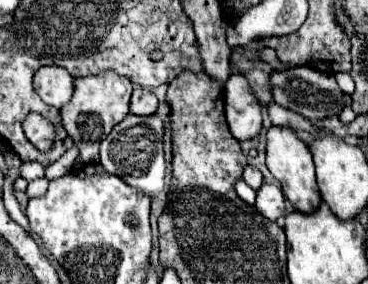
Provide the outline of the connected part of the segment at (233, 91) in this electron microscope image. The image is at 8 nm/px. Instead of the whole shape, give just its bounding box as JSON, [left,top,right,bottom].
[224,74,261,140]

